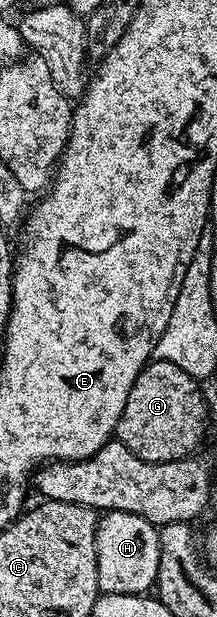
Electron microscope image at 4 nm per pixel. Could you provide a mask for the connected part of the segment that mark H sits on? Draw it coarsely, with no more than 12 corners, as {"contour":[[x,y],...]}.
{"contour":[[108,511],[96,523],[98,591],[157,584],[159,528]]}

